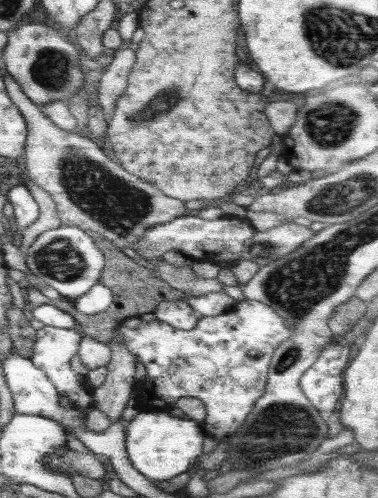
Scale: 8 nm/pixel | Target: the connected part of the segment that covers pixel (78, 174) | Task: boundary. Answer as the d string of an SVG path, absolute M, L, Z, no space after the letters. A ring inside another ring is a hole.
M10 74L4 75L3 79L6 92L22 113L28 130L22 160L27 170L26 178L28 181L36 182L40 188L44 188L50 194L61 225L76 226L84 231L92 231L94 235L101 235L108 241L116 242L116 246L122 250L136 245L149 229L167 224L174 221L174 218L187 213L184 201L171 198L154 184L128 172L122 165L112 161L88 136L62 130L56 124L52 124L44 116L41 107L34 104L22 92L21 86Z

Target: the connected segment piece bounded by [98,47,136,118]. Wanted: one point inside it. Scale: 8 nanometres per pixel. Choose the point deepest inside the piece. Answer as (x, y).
(113, 83)

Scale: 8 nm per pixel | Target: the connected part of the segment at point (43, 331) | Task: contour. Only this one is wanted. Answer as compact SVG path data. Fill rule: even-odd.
M44 326L37 331L37 339L34 345L34 355L30 355L32 364L43 370L46 376L52 381L59 396L67 396L70 400L70 406L80 412L80 420L85 422L86 414L94 407L94 397L92 388L88 385L87 377L80 375L72 370L70 364L72 357L78 354L80 342L82 341L82 332L78 326L72 328L56 328L54 326Z

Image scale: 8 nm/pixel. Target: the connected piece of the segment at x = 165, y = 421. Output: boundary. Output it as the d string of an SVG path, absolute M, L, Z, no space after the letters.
M140 410L126 428L126 452L130 464L153 481L168 481L182 472L189 472L202 454L205 437L202 423L189 417L181 418L156 410Z

